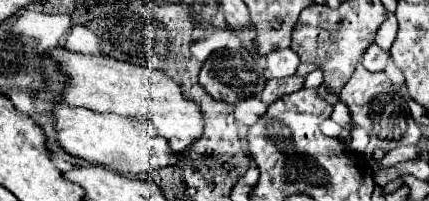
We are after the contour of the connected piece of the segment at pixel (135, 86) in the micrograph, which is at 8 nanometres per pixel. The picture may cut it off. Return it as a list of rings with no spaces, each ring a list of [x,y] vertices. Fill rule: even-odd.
[[[54,49],[52,59],[62,65],[70,83],[60,97],[62,103],[86,107],[96,113],[116,113],[124,117],[148,117],[170,141],[174,153],[186,153],[204,135],[202,109],[182,95],[180,85],[162,71],[116,61],[110,57],[82,55],[68,49]]]

